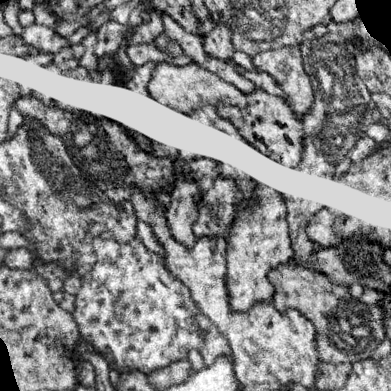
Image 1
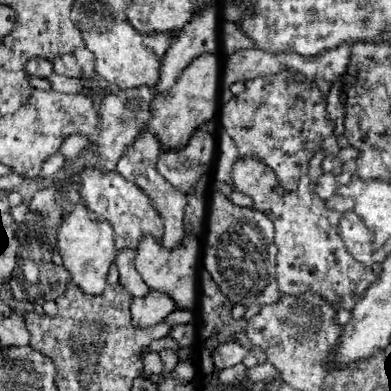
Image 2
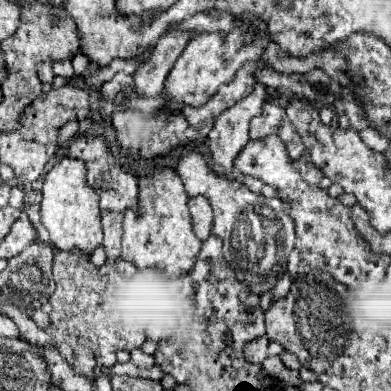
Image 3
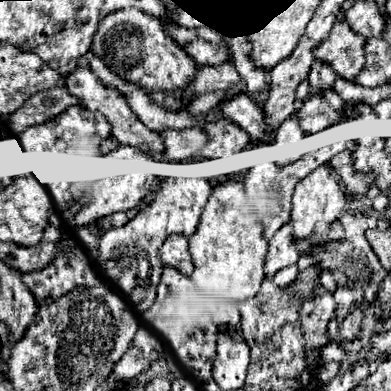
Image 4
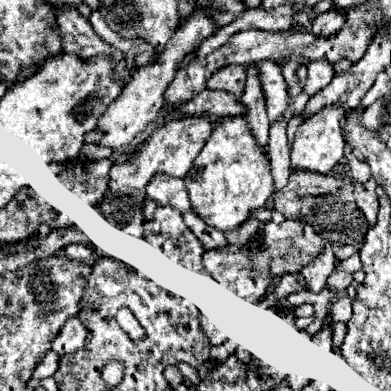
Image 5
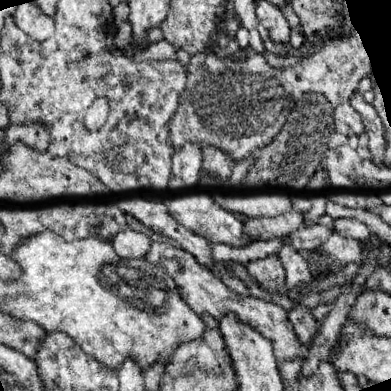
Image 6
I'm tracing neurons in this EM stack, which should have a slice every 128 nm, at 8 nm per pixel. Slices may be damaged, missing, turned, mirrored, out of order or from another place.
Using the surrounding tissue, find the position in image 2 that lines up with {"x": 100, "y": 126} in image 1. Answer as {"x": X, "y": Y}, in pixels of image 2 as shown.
{"x": 234, "y": 305}

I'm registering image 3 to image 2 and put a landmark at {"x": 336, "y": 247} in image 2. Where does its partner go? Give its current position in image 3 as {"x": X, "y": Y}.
{"x": 347, "y": 248}

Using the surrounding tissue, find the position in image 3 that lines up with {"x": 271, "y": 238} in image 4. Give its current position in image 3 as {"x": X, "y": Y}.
{"x": 113, "y": 203}

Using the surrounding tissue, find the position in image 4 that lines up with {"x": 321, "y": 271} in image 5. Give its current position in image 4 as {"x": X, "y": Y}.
{"x": 323, "y": 327}

